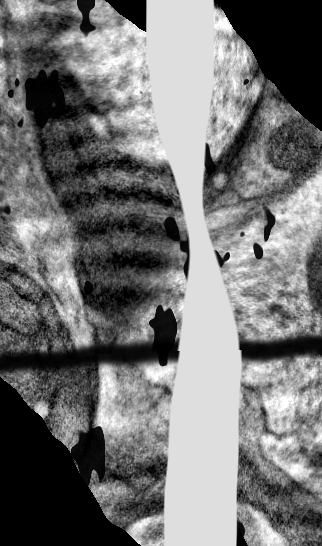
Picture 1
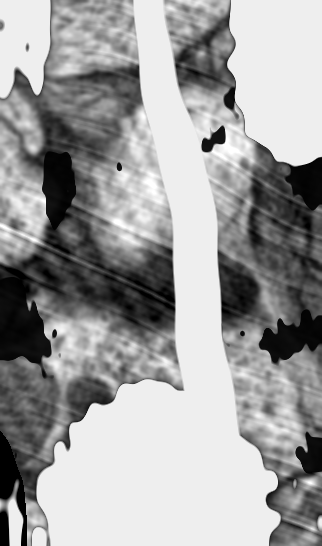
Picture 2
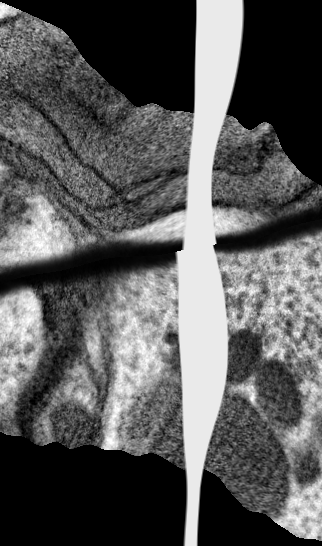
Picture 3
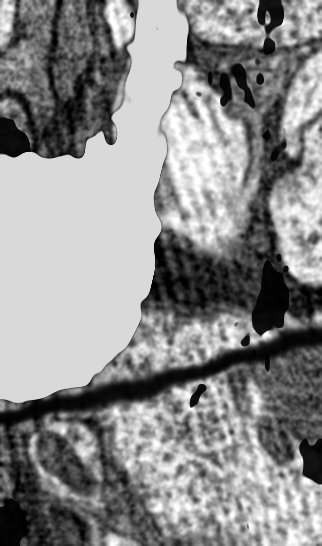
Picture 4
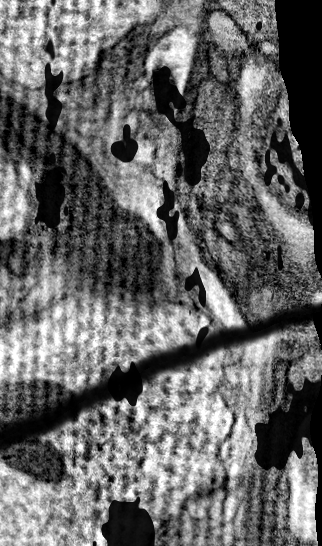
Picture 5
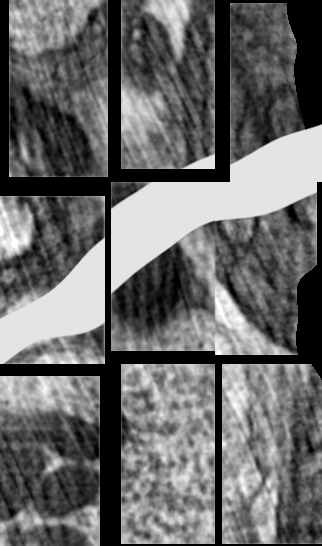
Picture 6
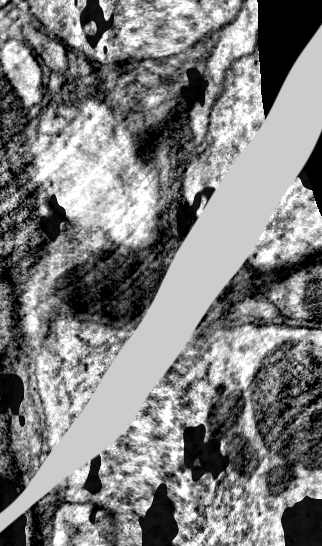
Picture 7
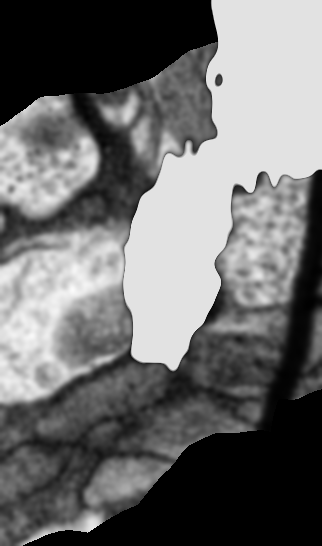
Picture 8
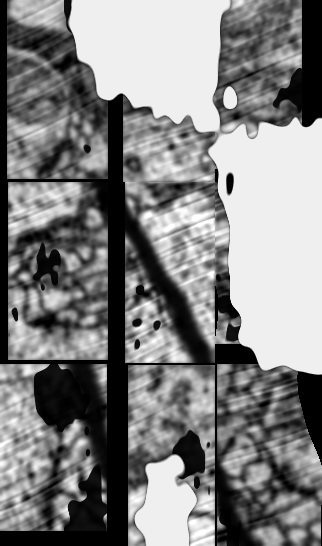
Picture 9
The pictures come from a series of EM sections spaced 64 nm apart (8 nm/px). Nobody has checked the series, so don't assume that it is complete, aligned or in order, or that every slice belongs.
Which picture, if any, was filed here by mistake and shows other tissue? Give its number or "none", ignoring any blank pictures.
9

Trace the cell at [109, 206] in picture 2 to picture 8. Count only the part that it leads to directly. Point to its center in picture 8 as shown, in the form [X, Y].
[55, 314]

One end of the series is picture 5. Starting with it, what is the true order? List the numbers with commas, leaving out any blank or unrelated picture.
5, 1, 6, 3, 7, 2, 4, 8

